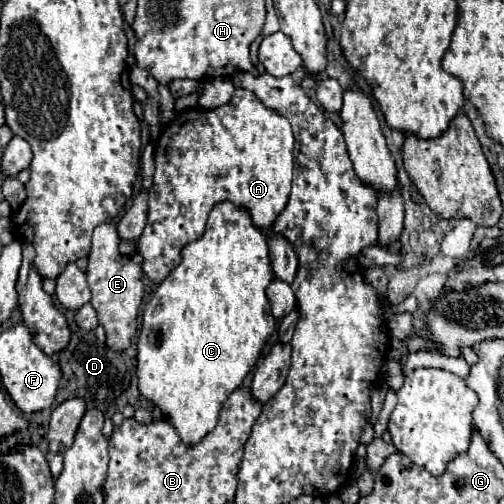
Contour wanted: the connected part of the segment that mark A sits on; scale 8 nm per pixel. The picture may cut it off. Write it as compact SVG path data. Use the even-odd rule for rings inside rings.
M237 88L231 102L205 110L205 108L189 108L175 116L171 126L165 126L161 138L155 146L155 176L153 190L149 192L149 212L147 226L137 240L137 250L143 256L143 272L145 276L159 284L163 282L171 270L181 260L181 250L203 236L207 216L211 208L219 202L233 202L239 208L245 208L251 214L251 220L257 228L269 228L279 212L285 208L289 192L291 192L291 172L293 172L293 132L289 120L279 116L277 112L265 108L261 100L249 90Z

